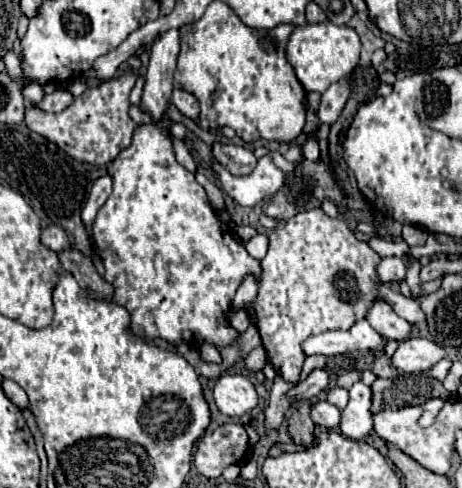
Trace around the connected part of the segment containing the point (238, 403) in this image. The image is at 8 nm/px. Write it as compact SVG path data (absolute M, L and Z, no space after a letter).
M222 374L214 382L214 402L224 416L244 416L258 404L254 384L240 374Z

